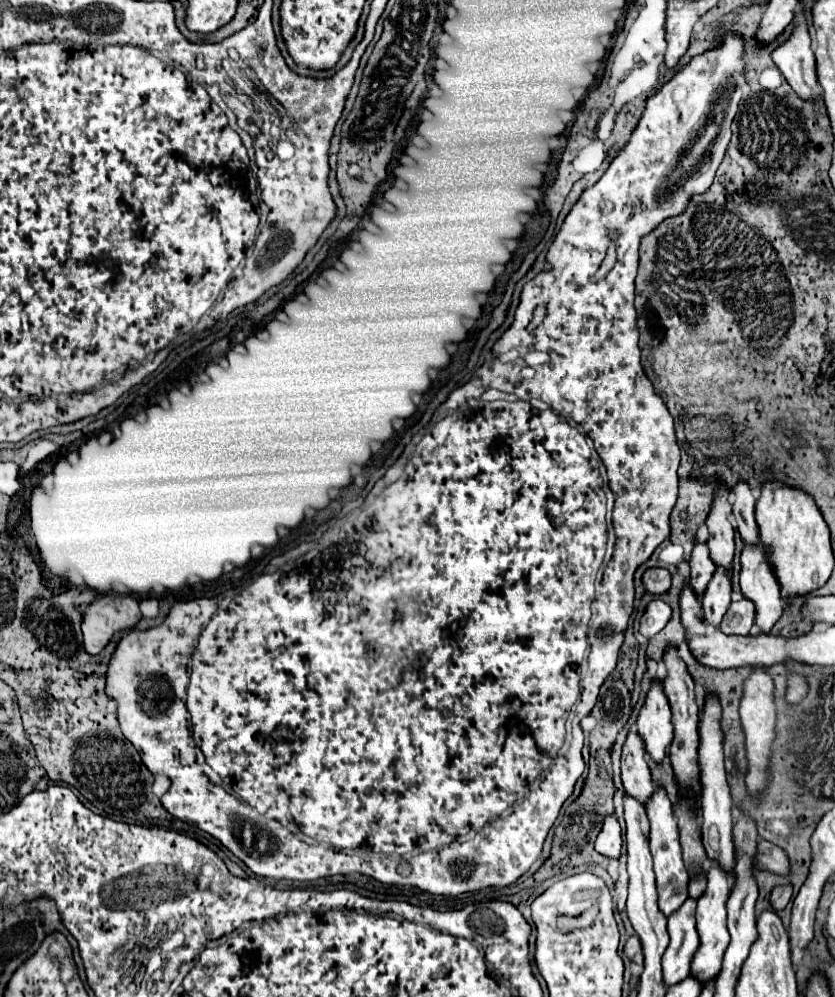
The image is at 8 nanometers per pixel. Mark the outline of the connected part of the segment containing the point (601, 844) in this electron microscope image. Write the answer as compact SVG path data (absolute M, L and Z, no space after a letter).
M616 815L604 817L602 829L596 839L596 851L606 857L618 857L620 847L622 847L622 837L620 837L620 825L616 821Z

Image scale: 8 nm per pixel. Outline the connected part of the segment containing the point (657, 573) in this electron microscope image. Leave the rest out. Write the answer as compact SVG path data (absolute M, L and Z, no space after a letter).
M650 567L642 575L642 583L644 583L646 591L650 591L654 595L666 593L670 589L670 573L668 573L668 569L662 569L662 567Z

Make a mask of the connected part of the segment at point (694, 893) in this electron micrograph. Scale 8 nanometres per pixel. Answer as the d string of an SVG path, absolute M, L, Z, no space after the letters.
M706 869L700 873L700 877L696 877L696 879L690 881L690 885L688 885L688 893L690 893L690 897L698 899L698 897L704 893L704 883L706 883Z

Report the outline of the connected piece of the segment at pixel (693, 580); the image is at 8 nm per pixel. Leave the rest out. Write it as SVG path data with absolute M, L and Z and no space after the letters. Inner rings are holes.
M696 541L694 549L692 549L692 557L690 557L690 585L692 589L702 595L716 565L712 565L712 559L708 557L708 545L704 541Z

